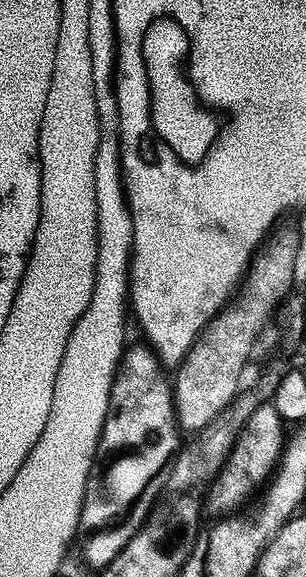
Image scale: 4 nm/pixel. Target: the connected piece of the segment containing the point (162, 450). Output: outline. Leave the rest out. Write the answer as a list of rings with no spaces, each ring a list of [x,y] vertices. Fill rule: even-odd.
[[[148,345],[126,349],[117,380],[113,384],[113,395],[109,401],[109,415],[101,433],[101,446],[97,450],[98,459],[105,462],[117,450],[141,444],[147,438],[147,466],[151,472],[164,471],[174,461],[178,453],[177,441],[183,437],[179,429],[179,417],[175,390],[168,378],[166,367],[160,357]]]

